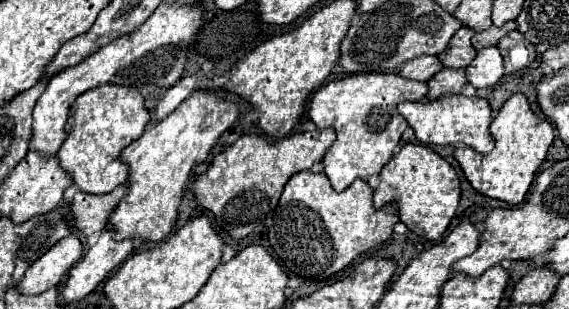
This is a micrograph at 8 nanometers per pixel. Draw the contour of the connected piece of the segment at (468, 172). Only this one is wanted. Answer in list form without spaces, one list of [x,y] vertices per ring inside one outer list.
[[[517,92],[513,94],[505,104],[503,108],[499,110],[499,114],[495,116],[493,124],[491,124],[491,136],[495,138],[495,148],[489,152],[489,154],[479,154],[475,152],[473,148],[457,148],[455,150],[455,158],[459,160],[467,180],[471,182],[471,186],[479,192],[479,194],[485,194],[489,198],[497,198],[497,200],[505,200],[509,204],[521,204],[531,188],[531,182],[539,170],[539,166],[543,164],[545,156],[547,156],[547,150],[549,146],[553,144],[553,126],[547,118],[541,118],[537,116],[533,110],[531,110],[531,104],[527,100],[525,94]]]

